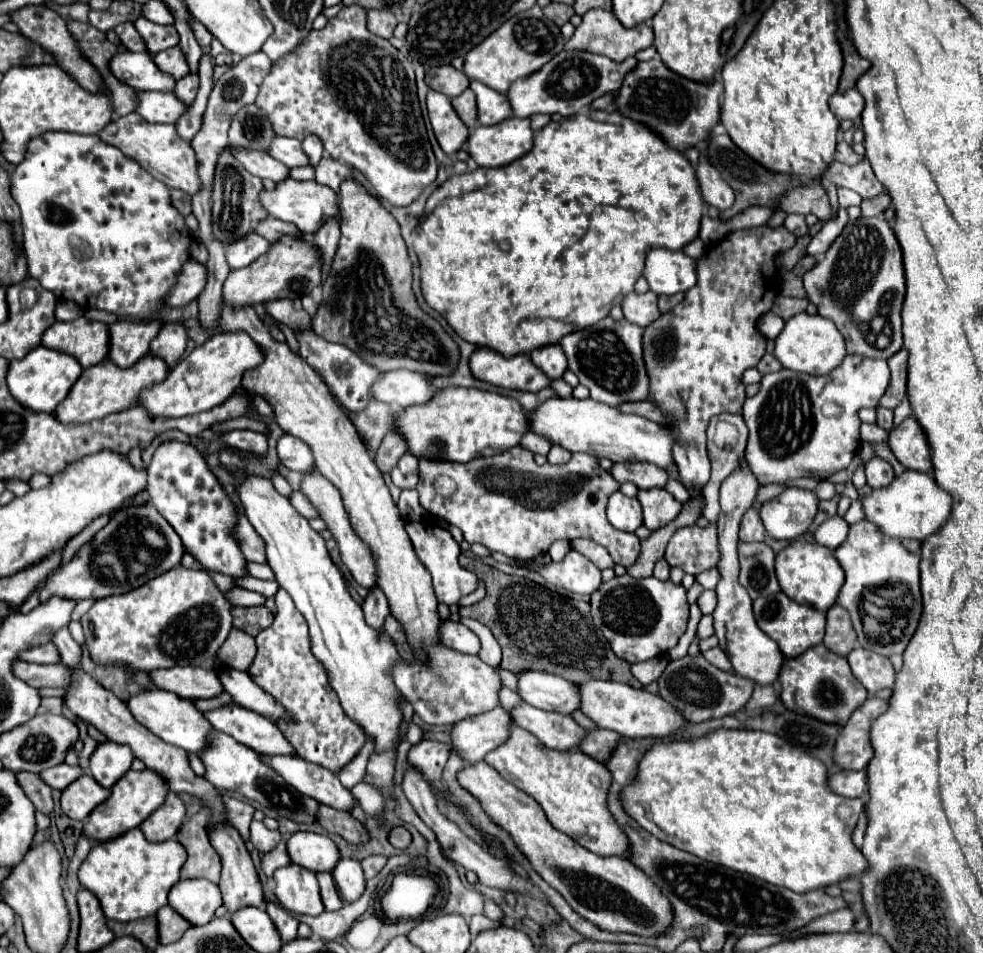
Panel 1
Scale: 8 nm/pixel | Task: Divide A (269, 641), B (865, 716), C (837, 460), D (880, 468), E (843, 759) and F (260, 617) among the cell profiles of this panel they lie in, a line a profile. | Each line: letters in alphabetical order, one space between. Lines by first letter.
A
B E
C
D
F

